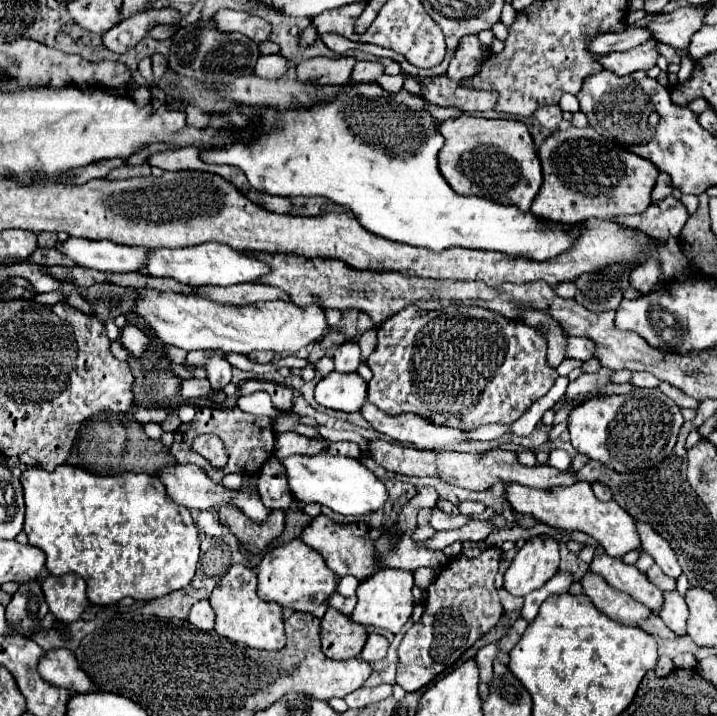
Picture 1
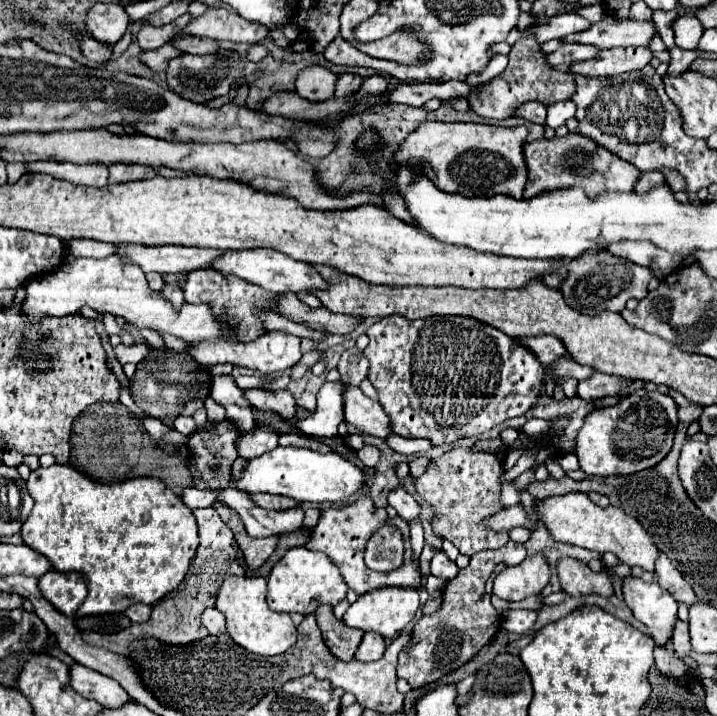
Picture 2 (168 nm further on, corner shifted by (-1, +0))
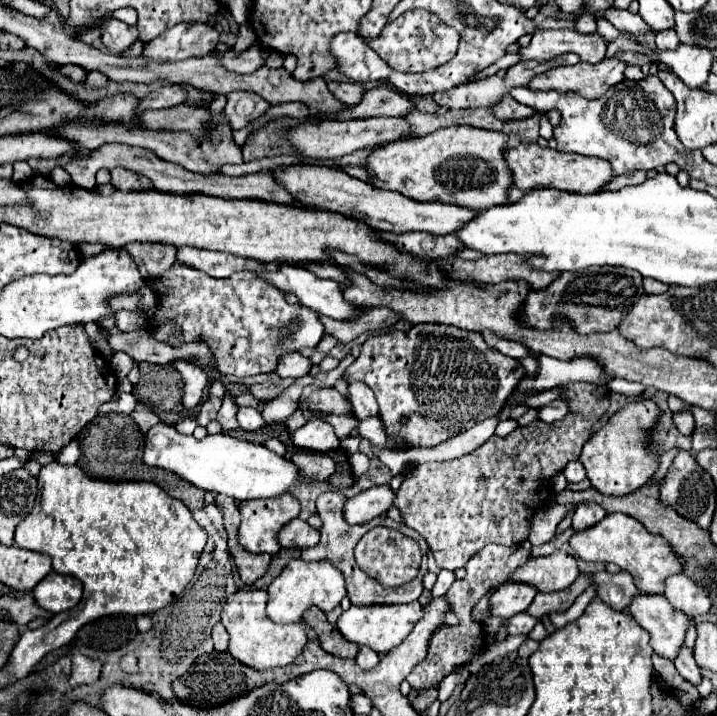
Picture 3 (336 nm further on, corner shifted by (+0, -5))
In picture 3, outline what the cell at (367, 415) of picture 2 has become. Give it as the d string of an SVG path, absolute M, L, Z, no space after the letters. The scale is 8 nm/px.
M318 389L306 399L298 399L300 409L310 409L314 413L324 413L324 415L342 415L342 417L354 417L352 405L336 391L336 389Z

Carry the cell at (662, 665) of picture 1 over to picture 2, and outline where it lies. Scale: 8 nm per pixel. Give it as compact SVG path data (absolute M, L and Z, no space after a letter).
M655 648L655 666L669 678L681 678L689 670L677 656L667 652L665 648Z

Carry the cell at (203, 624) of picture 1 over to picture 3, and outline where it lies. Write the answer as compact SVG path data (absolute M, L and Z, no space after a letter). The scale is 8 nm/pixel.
M222 623L214 625L212 629L212 639L214 639L214 649L216 651L228 651L228 633L222 627Z

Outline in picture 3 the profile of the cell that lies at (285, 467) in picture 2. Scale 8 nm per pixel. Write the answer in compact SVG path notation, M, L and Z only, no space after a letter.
M162 421L150 427L150 431L146 433L142 461L148 467L160 467L170 471L198 489L224 493L236 501L278 497L282 493L288 493L294 481L304 481L304 477L300 477L300 471L292 461L278 457L264 445L240 441L226 433L196 439L194 435L178 433L174 425L166 425Z

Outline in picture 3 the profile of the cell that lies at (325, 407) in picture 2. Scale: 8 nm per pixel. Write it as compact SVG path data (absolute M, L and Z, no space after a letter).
M308 421L292 435L292 443L298 449L320 451L320 453L328 453L340 447L340 441L334 435L332 425L326 421Z

